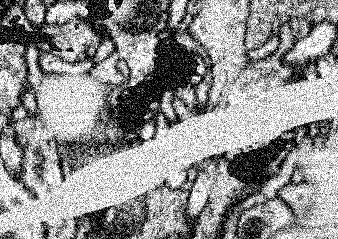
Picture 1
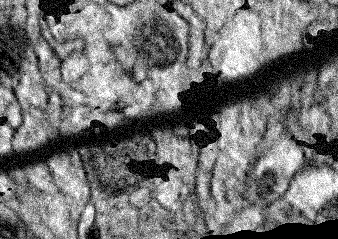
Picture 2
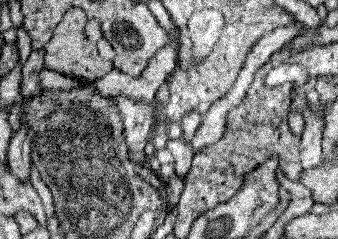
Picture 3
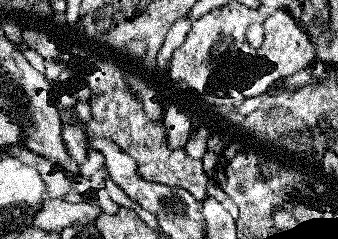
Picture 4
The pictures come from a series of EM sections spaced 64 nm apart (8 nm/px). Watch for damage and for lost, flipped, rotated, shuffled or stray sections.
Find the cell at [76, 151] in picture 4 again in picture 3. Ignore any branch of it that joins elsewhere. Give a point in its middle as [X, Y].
[312, 153]

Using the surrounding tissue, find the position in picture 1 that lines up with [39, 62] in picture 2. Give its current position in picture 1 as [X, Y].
[26, 6]

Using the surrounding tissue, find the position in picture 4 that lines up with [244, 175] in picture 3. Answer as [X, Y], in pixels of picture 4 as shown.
[137, 159]

